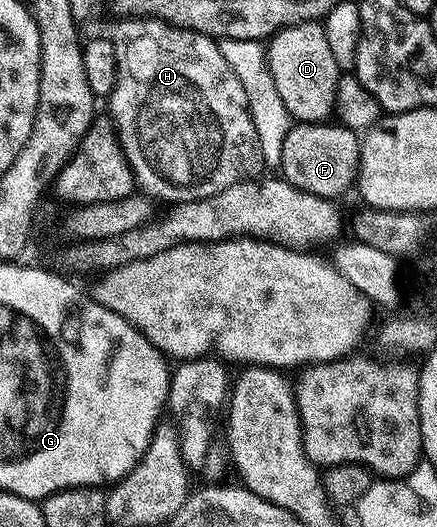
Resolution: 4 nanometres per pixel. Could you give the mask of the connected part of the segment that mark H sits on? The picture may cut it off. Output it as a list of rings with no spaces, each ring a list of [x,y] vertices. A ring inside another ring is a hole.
[[[128,18],[119,21],[117,25],[118,27],[112,31],[112,37],[118,61],[118,79],[114,85],[114,91],[110,93],[108,99],[108,105],[110,105],[108,117],[114,123],[114,130],[118,133],[118,144],[126,158],[126,163],[130,165],[130,170],[134,173],[137,189],[143,195],[149,196],[159,203],[162,201],[166,202],[165,204],[177,204],[207,198],[216,192],[224,192],[224,188],[232,188],[232,184],[237,182],[257,179],[263,173],[264,161],[253,118],[250,115],[249,101],[246,99],[240,80],[228,66],[228,61],[224,60],[224,56],[220,54],[217,41],[200,32],[181,30],[166,22],[157,22],[155,18]]]

